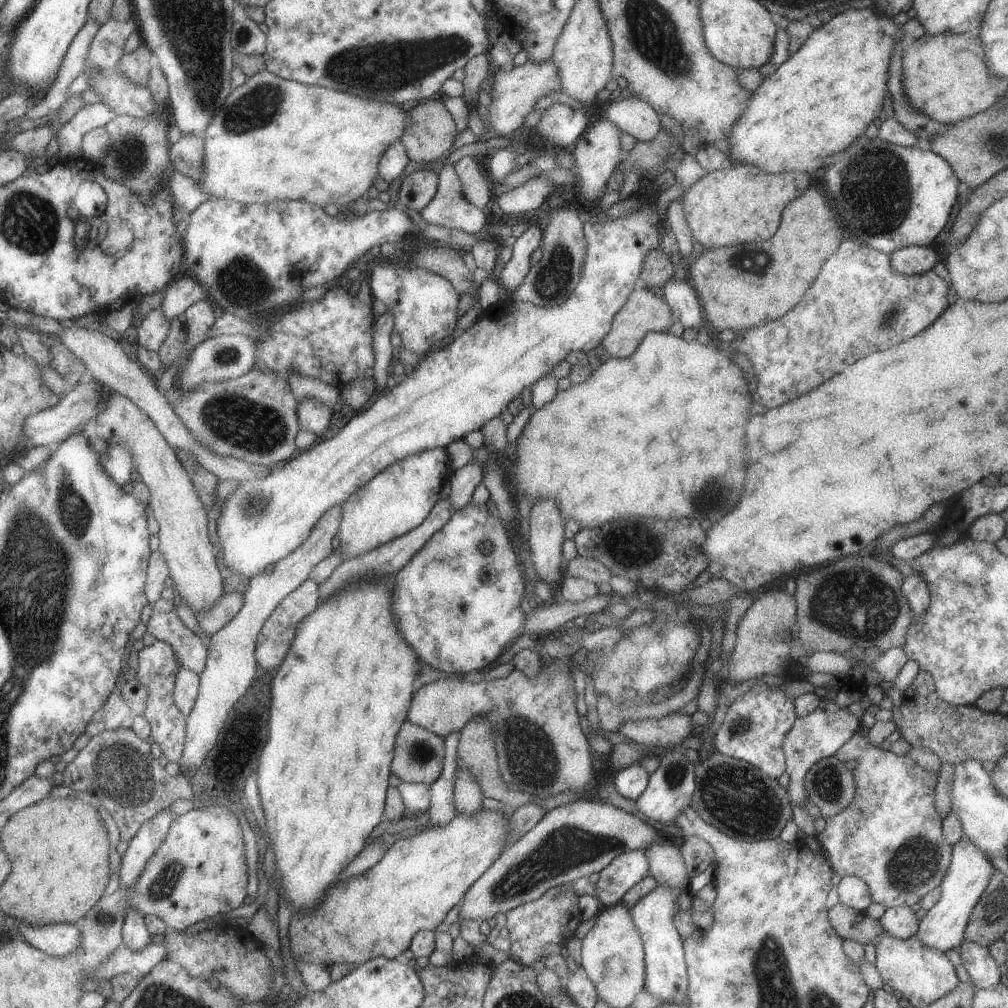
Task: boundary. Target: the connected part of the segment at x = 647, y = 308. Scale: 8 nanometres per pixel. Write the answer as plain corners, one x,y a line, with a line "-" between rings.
638,286
631,292
619,312
613,316
611,329
605,334
600,345
613,358
628,358
649,332
667,332
669,326
675,322
669,306
659,296

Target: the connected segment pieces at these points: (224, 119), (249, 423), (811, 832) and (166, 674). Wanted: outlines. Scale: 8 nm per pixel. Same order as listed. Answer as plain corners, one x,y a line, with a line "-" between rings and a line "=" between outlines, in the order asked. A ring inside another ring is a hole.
264,69
248,77
238,88
232,88
231,93
223,100
221,108
209,120
209,126
201,134
203,139
203,154
201,154
203,164
201,164
197,186
205,194
209,194
211,199
223,198
225,200
239,202
239,204
245,206
249,204
265,204
265,202
293,200
306,201
321,208
325,205
333,204
345,212
355,200
364,193
367,193
369,187
373,185
375,177
378,175
377,162
379,162
379,156
383,155
389,144
393,144
393,142
401,139
406,121
407,113
405,110
401,110
397,104
373,102
373,100
359,98
359,96
353,96
353,94
347,94
347,92
337,92
337,90
330,90
324,87
319,88
319,86
305,85
296,81
281,79
=
177,318
169,322
169,332
156,351
161,361
161,370
171,366
176,368
173,376
172,387
177,390
178,396
169,406
179,422
189,430
191,438
205,450
211,450
211,454
219,454
223,458
237,458
237,460
247,462
251,466
259,465
266,468
276,468
285,461
292,459
297,451
294,439
299,433
298,420
295,412
296,401
287,383
277,378
277,374
269,370
257,370
251,367
239,378
223,380
222,382
199,382
195,388
179,388
179,376
183,376
183,370
187,366
187,360
191,358
191,351
186,351
185,347
186,329
180,324
=
823,698
811,714
797,717
792,724
792,728
785,734
781,750
783,750
785,756
786,772
789,776
789,785
786,790
789,792
789,802
791,802
791,812
793,812
792,820
799,828
801,839
808,836
816,838
817,836
813,827
814,820
801,806
807,799
804,788
804,778
807,770
820,759
834,756
835,752
860,729
859,717
853,716
847,709
838,708
832,700
=
156,640
150,646
143,647
135,654
135,678
147,688
147,704
142,716
151,727
150,742
159,745
161,753
167,761
177,763
183,751
183,740
185,740
185,720
179,710
173,704
173,686
175,674
180,666
175,662
175,654
168,643

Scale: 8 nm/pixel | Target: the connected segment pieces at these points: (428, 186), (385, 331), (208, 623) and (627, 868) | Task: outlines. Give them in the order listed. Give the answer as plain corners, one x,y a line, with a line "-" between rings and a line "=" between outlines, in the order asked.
415,170
407,174
399,187
398,204
404,208
419,211
435,195
438,186
438,174
433,170
=
391,312
377,315
373,318
373,336
371,348
373,348
373,377
376,384
376,394
385,390
387,378
387,366
391,359
392,346
390,335
392,334
393,321
=
231,589
209,611
195,615
195,620
201,630
199,638
206,641
209,636
220,630
229,620
236,616
242,608
244,597
=
631,850
631,852
617,856
617,858
609,862
607,866
599,872
599,879
594,884
597,901
603,904
603,908
615,906
615,904
620,903
623,894
625,894
631,886
635,886
637,882
641,882
647,875
649,875
649,862
647,862
647,856
645,856
642,850

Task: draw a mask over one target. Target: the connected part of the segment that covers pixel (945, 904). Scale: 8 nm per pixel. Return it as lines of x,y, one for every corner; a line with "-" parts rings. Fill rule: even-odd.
963,835
959,838
959,842
953,844
949,850
951,859
947,874
940,883
939,901
931,906
927,914
918,921
919,926
915,934
923,946
931,950
939,950
943,954
949,950
957,950
961,945
972,909
979,900
979,896
984,894
985,886
989,884
991,874
994,872
987,856
981,854
967,838
963,838

